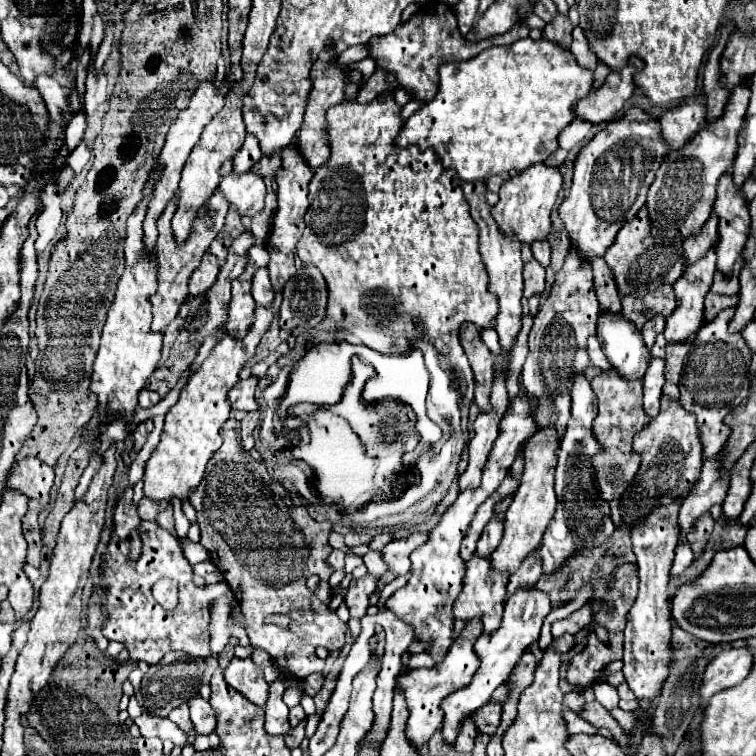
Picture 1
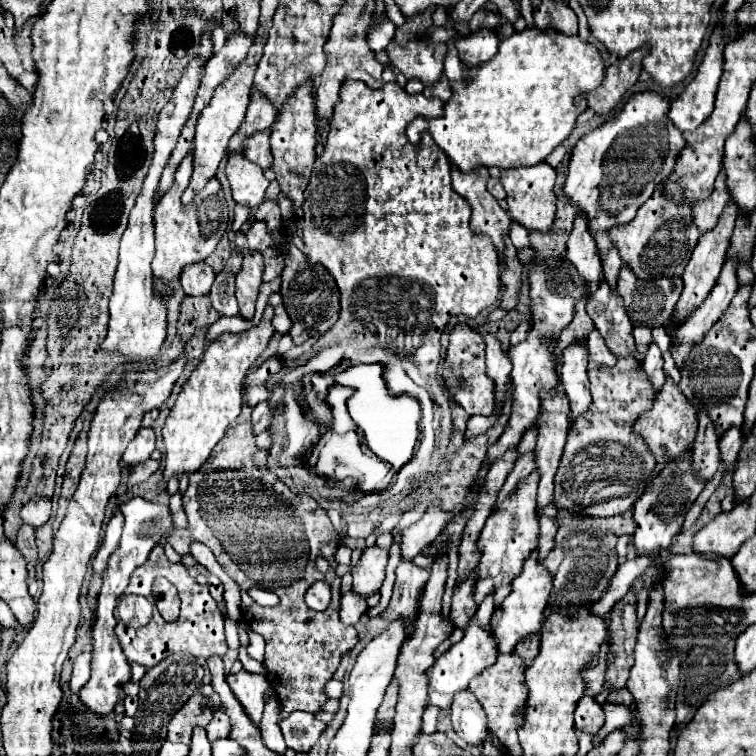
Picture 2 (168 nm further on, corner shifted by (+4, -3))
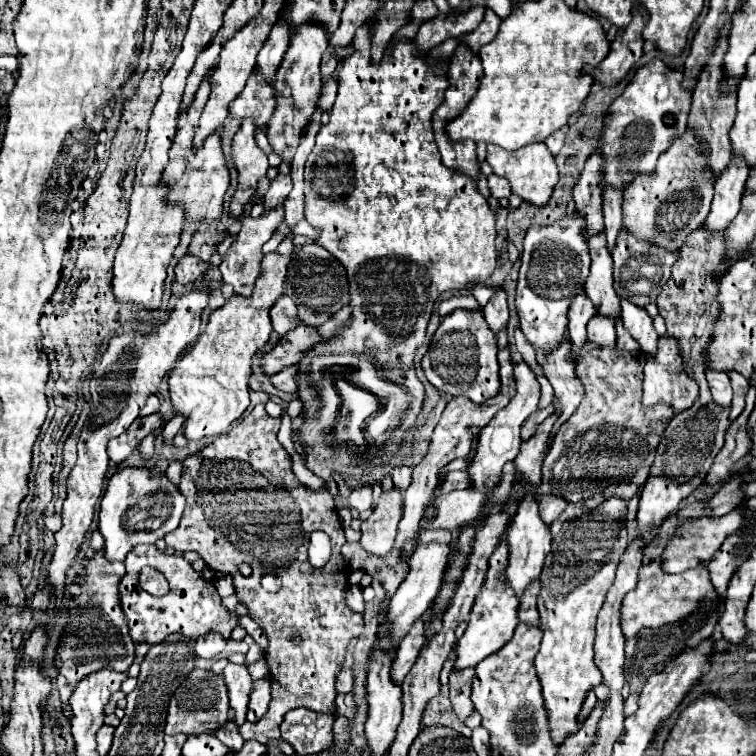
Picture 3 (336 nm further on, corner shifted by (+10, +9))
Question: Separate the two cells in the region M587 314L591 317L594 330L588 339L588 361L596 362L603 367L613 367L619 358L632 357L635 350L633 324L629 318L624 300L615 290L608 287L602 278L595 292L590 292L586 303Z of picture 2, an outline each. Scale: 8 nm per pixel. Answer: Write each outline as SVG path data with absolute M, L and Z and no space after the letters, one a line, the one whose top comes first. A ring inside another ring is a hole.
M602 278L595 292L590 292L586 303L595 331L603 336L609 350L618 358L632 357L635 350L633 324L624 300L615 290L608 287Z
M591 331L588 339L588 361L596 362L603 367L613 367L619 361L616 354L613 354L603 336L600 336L598 331Z

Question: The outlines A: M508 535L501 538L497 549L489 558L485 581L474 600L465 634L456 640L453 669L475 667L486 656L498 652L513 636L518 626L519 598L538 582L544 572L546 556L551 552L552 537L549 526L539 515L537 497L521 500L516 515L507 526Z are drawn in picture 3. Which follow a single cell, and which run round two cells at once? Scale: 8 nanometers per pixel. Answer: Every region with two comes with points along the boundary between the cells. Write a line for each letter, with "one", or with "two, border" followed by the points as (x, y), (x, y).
A: two, border (505, 538), (507, 560), (503, 575), (505, 583), (518, 598)

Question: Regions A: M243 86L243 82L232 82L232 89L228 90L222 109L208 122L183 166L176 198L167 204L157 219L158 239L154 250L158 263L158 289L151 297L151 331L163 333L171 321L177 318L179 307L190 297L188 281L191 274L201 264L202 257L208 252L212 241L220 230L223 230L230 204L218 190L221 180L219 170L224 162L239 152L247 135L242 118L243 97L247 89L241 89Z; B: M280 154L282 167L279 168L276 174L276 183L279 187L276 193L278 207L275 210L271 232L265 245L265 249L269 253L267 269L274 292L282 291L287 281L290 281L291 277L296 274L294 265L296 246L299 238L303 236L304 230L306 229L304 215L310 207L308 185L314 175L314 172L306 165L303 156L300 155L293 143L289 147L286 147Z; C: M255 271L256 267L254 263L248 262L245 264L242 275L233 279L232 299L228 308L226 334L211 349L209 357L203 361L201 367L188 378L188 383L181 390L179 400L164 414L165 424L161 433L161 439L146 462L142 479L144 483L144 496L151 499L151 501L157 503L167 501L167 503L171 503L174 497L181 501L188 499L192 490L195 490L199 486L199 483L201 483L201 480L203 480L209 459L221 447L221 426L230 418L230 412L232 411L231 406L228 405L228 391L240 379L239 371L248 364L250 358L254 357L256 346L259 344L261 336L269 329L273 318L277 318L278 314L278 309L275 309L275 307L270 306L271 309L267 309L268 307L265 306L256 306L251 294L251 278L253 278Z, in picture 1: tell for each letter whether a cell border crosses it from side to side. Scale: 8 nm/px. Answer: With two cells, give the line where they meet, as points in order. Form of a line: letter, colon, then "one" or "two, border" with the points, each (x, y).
A: two, border (217, 190), (196, 213), (189, 236), (180, 244), (174, 241), (170, 228), (176, 198)
B: one
C: two, border (256, 306), (253, 322), (240, 339), (225, 334)

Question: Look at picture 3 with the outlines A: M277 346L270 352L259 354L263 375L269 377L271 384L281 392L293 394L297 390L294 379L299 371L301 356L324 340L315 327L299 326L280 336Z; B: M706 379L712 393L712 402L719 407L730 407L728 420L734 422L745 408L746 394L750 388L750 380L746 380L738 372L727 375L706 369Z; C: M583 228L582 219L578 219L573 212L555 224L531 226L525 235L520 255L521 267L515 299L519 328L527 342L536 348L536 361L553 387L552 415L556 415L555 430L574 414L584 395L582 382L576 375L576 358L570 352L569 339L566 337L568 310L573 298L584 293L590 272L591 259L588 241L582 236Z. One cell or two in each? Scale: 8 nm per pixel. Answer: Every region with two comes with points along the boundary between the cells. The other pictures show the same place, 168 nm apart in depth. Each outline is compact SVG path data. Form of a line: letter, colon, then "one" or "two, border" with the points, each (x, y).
A: two, border (297, 365), (284, 367), (269, 377)
B: two, border (730, 375), (731, 391), (730, 406)
C: two, border (565, 337), (561, 339), (553, 351), (537, 351)

